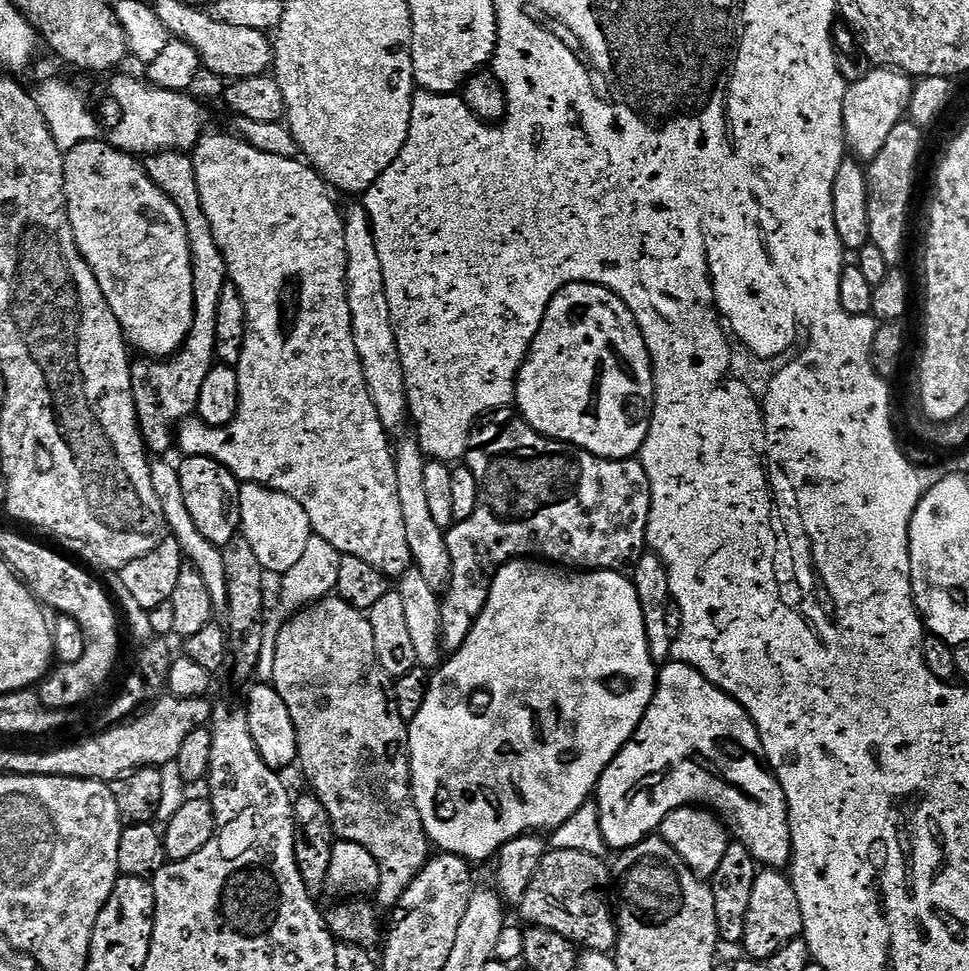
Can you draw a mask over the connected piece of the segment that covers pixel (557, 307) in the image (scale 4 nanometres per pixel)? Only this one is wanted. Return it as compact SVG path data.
M581 282L564 287L550 302L548 313L544 315L544 321L540 327L540 333L532 340L532 346L524 365L520 367L514 400L524 421L542 435L549 436L552 440L561 440L564 444L572 444L575 448L583 448L584 451L600 457L601 460L626 460L635 457L644 445L644 439L648 436L648 427L652 421L652 402L655 395L652 381L652 359L644 341L644 335L640 333L638 322L629 308L609 288L603 288L600 284Z

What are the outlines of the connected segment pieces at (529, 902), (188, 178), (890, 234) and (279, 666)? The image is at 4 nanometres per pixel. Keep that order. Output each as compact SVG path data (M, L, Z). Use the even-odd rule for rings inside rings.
M552 848L545 851L538 870L518 906L520 916L529 925L545 928L565 936L589 952L611 953L618 944L618 920L612 917L612 904L608 901L608 868L603 859L582 850Z
M161 150L147 157L146 171L148 177L164 191L165 196L172 199L174 206L178 206L182 214L188 231L188 248L190 251L196 248L196 256L192 259L192 264L200 264L200 276L204 276L204 272L212 272L212 276L208 276L208 284L222 291L228 280L228 268L224 264L224 255L220 253L220 247L216 245L216 239L212 237L212 227L206 218L204 207L200 205L196 171L192 165L191 155Z
M901 122L894 126L886 144L870 160L866 171L868 174L868 217L870 218L870 244L881 251L882 258L888 266L896 266L904 256L904 235L908 232L908 207L912 204L912 183L916 180L916 163L920 160L921 125L913 122Z
M333 594L316 601L315 604L305 607L303 610L297 611L293 616L296 617L281 626L280 633L277 634L276 641L274 641L274 670L270 684L271 687L276 689L276 693L282 698L282 702L286 702L286 710L290 710L290 722L294 722L296 727L299 767L304 767L305 774L314 779L315 795L319 796L330 814L333 833L341 841L356 843L358 846L364 847L380 864L381 880L374 896L377 896L384 904L395 906L400 903L404 891L423 871L425 864L430 859L428 831L425 830L422 818L418 814L416 801L412 799L412 758L408 754L409 721L404 720L400 713L397 685L394 683L393 677L388 676L386 670L382 670L382 666L378 662L378 650L374 650L374 626L370 626L367 615L361 609L350 606L345 600ZM372 787L380 788L380 792L384 796L372 796Z

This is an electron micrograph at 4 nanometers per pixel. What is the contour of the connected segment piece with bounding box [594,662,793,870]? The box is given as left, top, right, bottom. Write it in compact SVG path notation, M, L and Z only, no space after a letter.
M669 662L663 665L658 672L656 694L652 697L652 703L648 705L647 710L644 712L644 717L640 719L640 725L636 727L636 732L632 735L631 740L608 763L608 768L600 775L600 783L596 786L594 800L599 807L600 830L609 849L623 850L634 846L638 842L642 842L644 837L653 835L674 810L685 806L707 806L709 809L719 813L729 825L732 823L736 827L736 832L740 835L737 836L739 843L745 844L749 848L752 852L752 857L757 862L772 870L787 869L790 861L793 859L792 825L788 823L788 799L784 793L784 788L770 771L769 765L765 763L761 753L758 751L759 739L760 732L756 729L756 723L749 718L748 711L742 705L737 704L728 693L723 692L721 688L717 688L715 684L711 684L702 673L696 671L695 668L691 668L689 664Z

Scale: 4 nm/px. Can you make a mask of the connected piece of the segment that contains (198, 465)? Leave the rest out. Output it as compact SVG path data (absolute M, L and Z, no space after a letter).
M184 456L179 465L182 482L182 498L194 526L216 548L223 549L240 528L240 485L241 481L226 466L222 466L209 456Z

